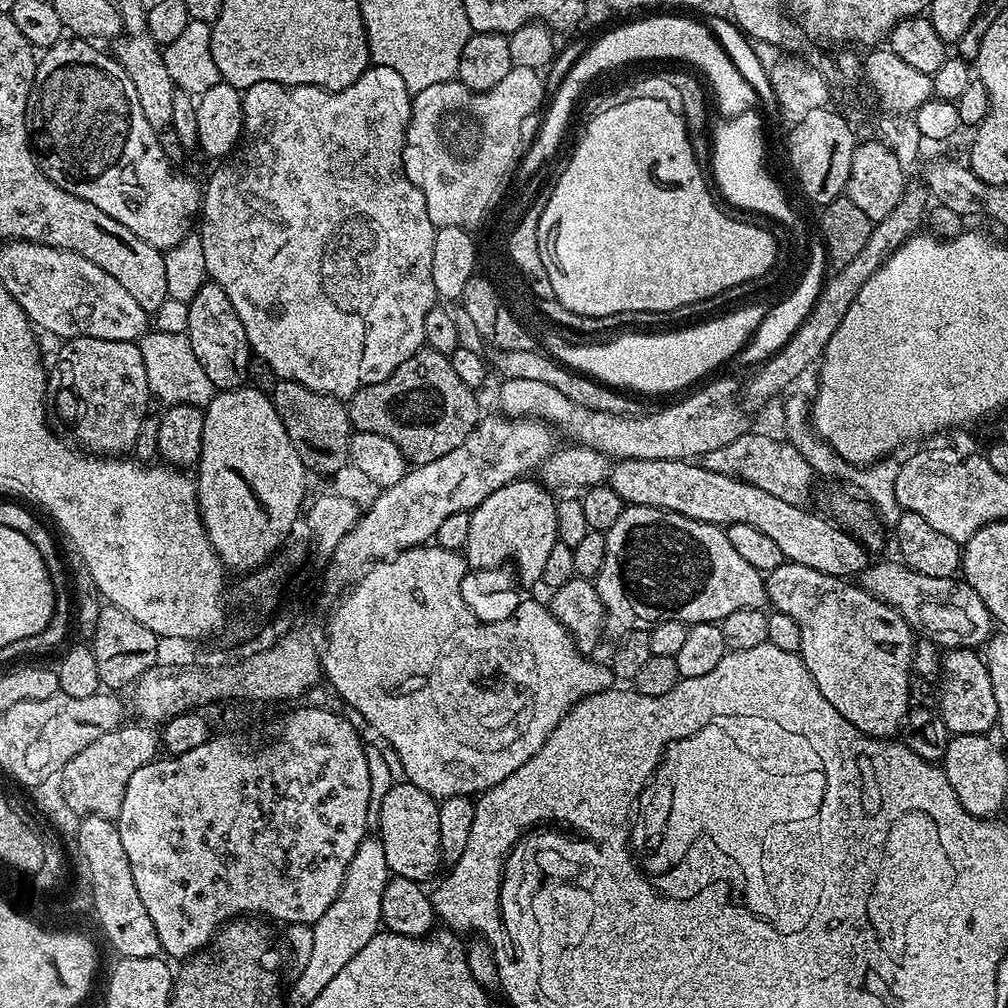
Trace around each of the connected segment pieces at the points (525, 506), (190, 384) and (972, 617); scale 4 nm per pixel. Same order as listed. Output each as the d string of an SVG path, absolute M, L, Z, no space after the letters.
M521 478L494 490L470 513L470 534L462 552L469 569L499 568L513 560L519 583L536 584L542 574L546 557L558 542L556 530L557 497L532 478Z
M152 330L141 336L138 343L142 350L142 362L146 366L146 382L152 396L161 400L161 405L189 404L202 409L208 407L214 389L206 370L202 370L202 362L194 358L194 350L187 335L171 336L168 332Z
M896 560L869 563L858 577L860 587L891 608L896 608L902 618L906 618L913 633L920 635L921 632L926 639L941 644L941 649L976 650L988 643L988 637L994 632L994 621L990 610L986 610L986 602L982 602L982 598L974 594L967 580L951 576L930 578L930 574L915 572L907 564Z

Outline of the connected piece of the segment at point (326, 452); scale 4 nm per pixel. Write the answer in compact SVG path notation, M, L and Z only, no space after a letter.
M277 379L276 385L270 388L272 405L274 410L278 410L278 418L282 418L282 426L286 426L286 434L290 434L290 442L294 442L294 450L298 450L298 458L302 458L305 469L309 473L317 472L320 476L332 476L335 472L340 472L345 467L349 467L348 446L354 431L352 420L348 416L348 405L337 396L322 394L310 390L293 380Z

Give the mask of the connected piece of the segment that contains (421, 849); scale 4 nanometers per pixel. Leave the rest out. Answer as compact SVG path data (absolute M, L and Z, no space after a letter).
M407 782L393 783L382 798L378 838L382 842L388 871L392 876L424 882L427 876L435 874L436 868L441 867L438 846L439 809L439 803L430 794Z

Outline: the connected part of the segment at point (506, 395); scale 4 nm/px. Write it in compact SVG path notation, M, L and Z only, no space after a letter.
M514 378L504 380L500 388L499 411L509 418L535 418L545 425L551 426L557 433L565 432L569 441L575 442L582 448L593 448L602 455L616 460L692 460L703 458L710 450L718 450L734 438L749 431L750 424L744 421L744 412L736 401L738 396L738 384L732 380L716 380L713 384L705 383L705 388L697 387L697 392L689 391L681 404L672 404L669 408L660 408L649 416L632 416L633 414L606 414L595 412L586 406L578 406L578 402L570 402L566 394L560 393L554 386L546 386L546 382L534 382L527 378Z

